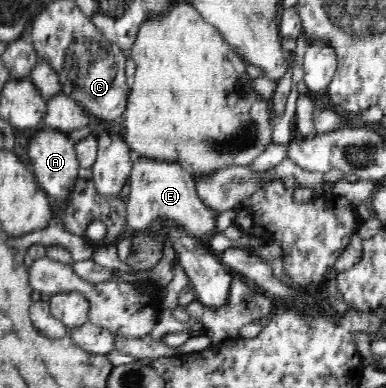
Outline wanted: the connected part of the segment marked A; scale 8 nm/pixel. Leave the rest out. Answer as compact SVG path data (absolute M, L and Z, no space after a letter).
M44 126L37 129L35 135L33 134L29 139L27 153L31 159L30 166L35 174L35 179L46 197L53 199L53 203L57 203L57 205L66 206L66 201L69 199L71 189L77 179L77 169L80 165L74 147L75 144L69 134Z

